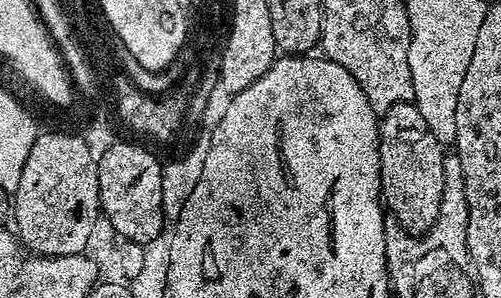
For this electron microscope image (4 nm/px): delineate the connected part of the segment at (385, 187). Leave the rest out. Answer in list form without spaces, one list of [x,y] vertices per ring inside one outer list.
[[[413,102],[398,104],[379,120],[379,190],[386,211],[411,238],[422,238],[435,225],[443,197],[441,145],[425,126],[425,118]]]

